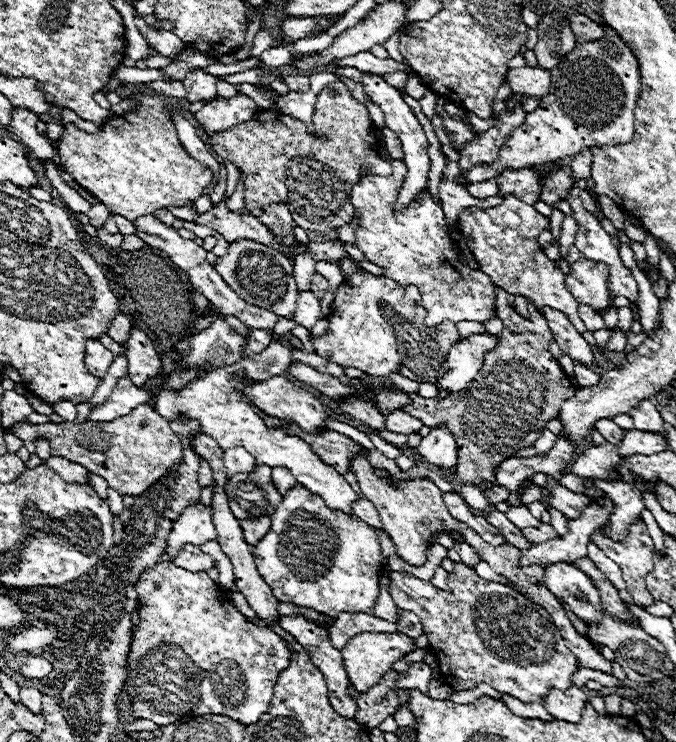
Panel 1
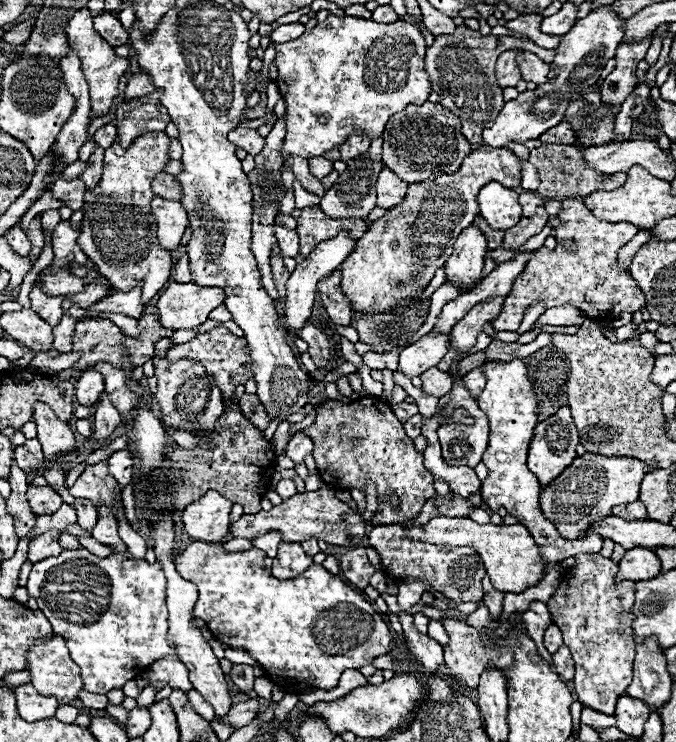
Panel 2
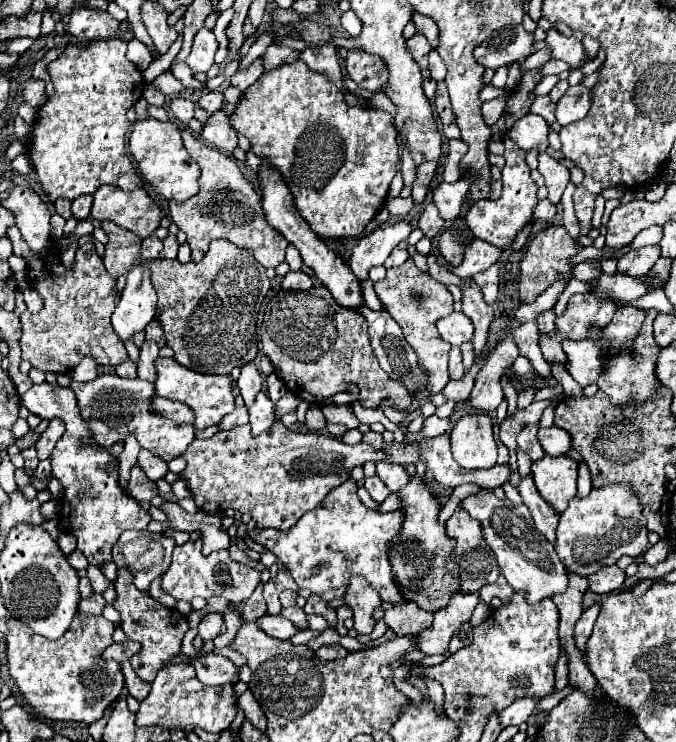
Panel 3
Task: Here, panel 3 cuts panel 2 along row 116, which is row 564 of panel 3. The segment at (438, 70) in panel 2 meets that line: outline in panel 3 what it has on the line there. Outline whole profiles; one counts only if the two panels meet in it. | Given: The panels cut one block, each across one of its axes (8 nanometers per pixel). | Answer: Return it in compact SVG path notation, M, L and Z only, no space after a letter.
M458 508L446 522L446 530L450 538L456 540L454 558L460 564L462 592L478 592L482 586L496 582L500 572L494 564L494 554L486 548L486 544L482 544L478 520L472 520Z

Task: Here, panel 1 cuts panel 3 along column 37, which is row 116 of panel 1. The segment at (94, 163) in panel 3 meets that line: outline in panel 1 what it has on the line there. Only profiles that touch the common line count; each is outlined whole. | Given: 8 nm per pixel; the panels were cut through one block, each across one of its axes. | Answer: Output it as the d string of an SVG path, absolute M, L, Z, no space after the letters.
M142 90L132 98L144 106L108 118L98 134L64 124L64 134L58 140L62 162L72 180L128 220L152 214L158 208L182 208L186 202L198 200L202 190L212 182L212 172L196 162L180 144L172 122L174 108L164 98Z

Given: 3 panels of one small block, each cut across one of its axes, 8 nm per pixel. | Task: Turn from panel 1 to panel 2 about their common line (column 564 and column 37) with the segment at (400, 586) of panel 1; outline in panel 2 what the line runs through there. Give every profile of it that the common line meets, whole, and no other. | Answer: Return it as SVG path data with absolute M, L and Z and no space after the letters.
M52 636L44 646L34 646L28 652L28 672L32 674L34 688L38 688L38 692L44 692L44 696L56 696L60 704L70 704L78 700L78 692L82 690L80 668L72 662L66 642L62 638Z

